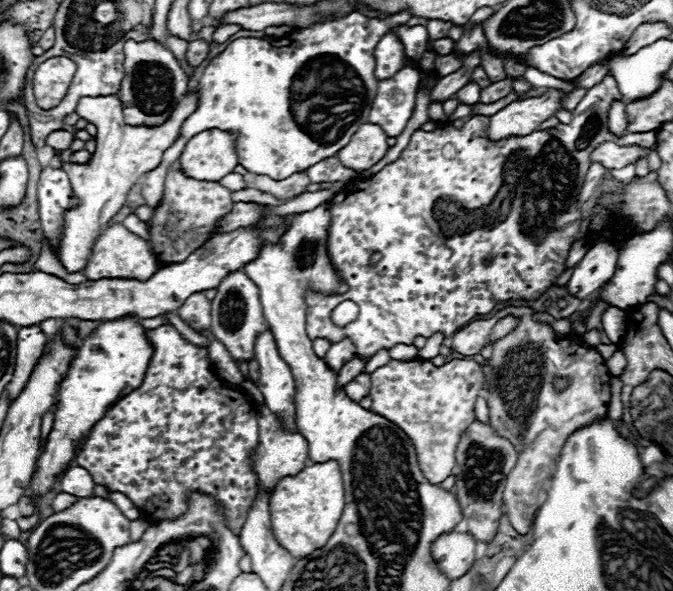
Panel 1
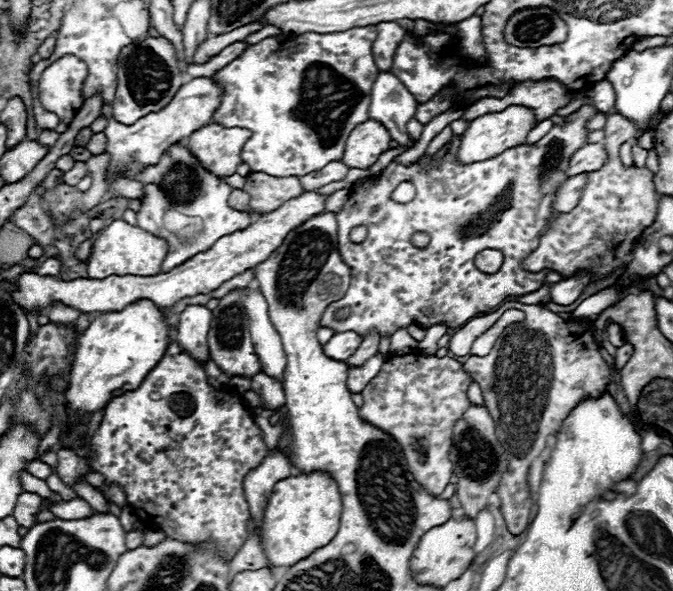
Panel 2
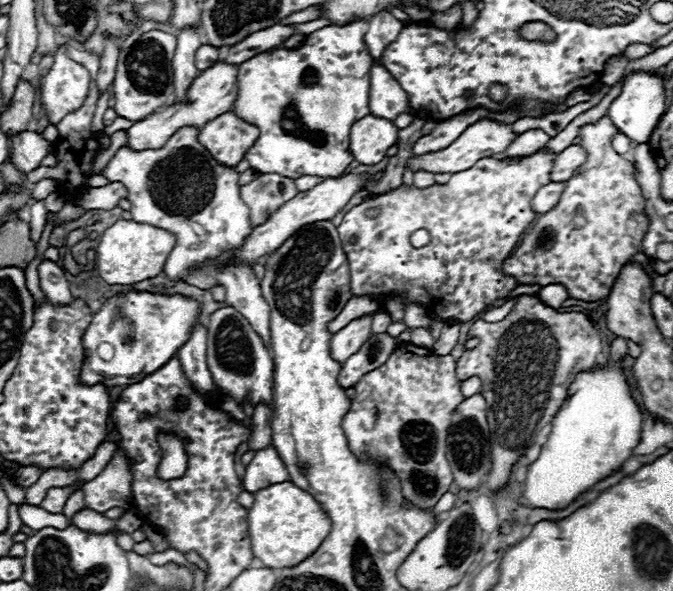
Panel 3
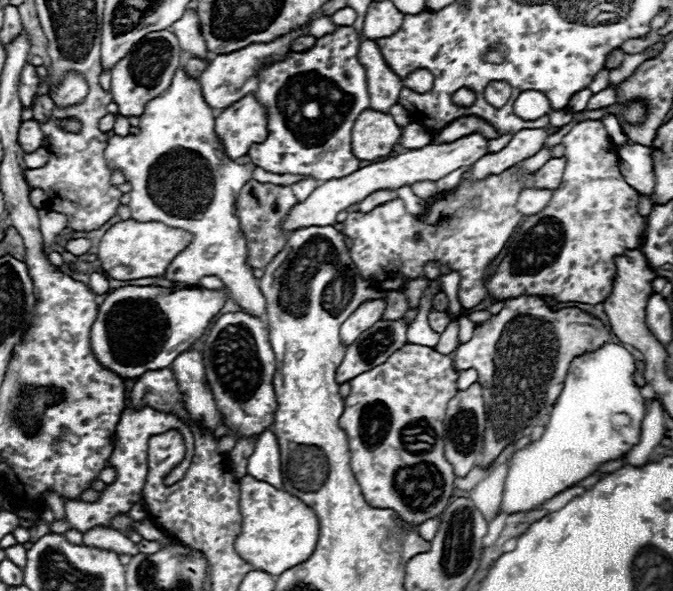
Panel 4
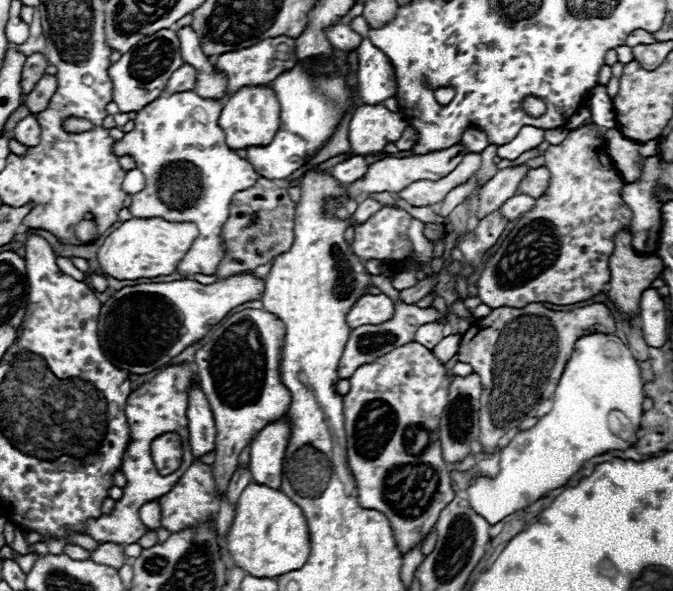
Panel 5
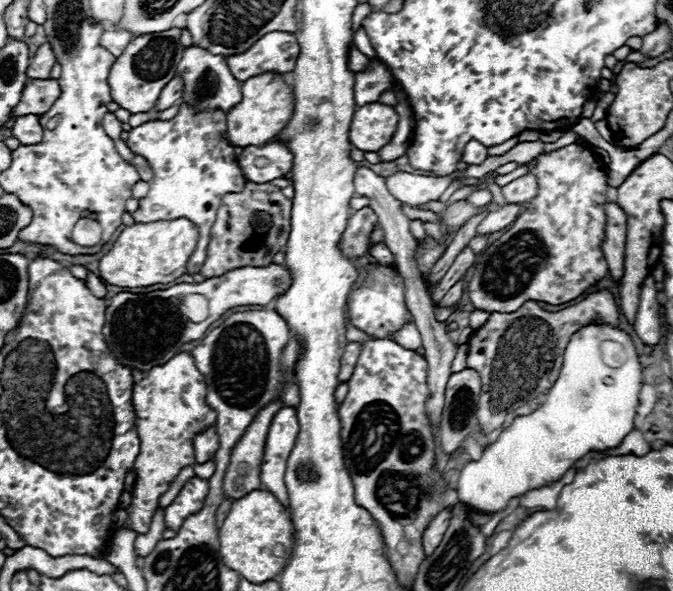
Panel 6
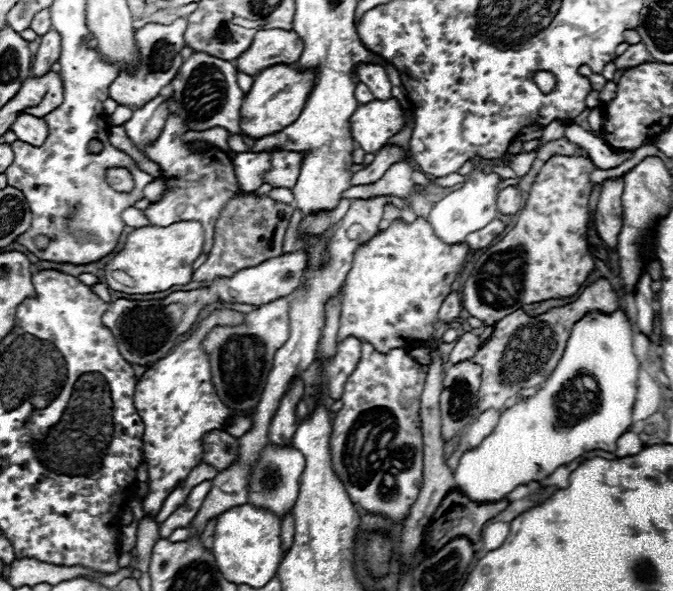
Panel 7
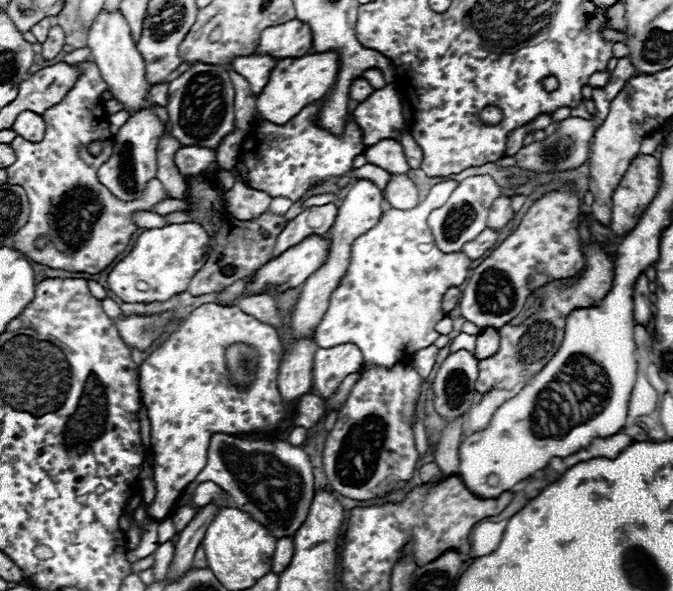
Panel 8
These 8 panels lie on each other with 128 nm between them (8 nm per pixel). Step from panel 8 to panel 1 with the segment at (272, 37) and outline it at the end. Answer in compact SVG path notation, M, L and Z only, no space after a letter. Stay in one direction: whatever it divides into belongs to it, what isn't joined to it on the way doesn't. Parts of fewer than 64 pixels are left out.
M196 92L186 94L170 120L160 128L144 128L144 126L126 126L122 122L122 102L116 94L110 96L86 96L78 102L76 114L92 124L96 124L96 150L86 164L66 162L62 168L68 172L72 192L78 204L64 212L64 230L60 238L58 256L66 272L82 272L92 254L92 246L102 234L102 228L108 226L114 214L126 204L126 196L130 188L152 168L156 168L162 160L162 152L172 146L172 142L180 134L182 122L196 110L198 98Z

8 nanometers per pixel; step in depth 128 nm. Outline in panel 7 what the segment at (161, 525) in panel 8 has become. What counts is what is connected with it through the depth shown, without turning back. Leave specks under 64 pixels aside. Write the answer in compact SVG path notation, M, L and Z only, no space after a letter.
M210 480L200 482L198 486L194 486L194 488L190 490L188 498L184 500L184 504L178 506L178 508L166 518L166 522L160 526L160 538L168 538L176 528L188 526L188 524L194 520L194 516L198 514L198 510L200 510L200 506L202 506L204 498L208 496L210 488L212 488L212 482L210 482Z

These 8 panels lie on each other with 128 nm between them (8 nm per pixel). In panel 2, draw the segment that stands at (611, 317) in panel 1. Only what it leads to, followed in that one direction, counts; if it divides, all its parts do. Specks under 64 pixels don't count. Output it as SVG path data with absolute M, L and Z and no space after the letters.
M610 322L610 324L608 324L606 334L608 334L608 340L610 340L616 348L624 344L624 332L622 332L622 328L620 328L616 322Z

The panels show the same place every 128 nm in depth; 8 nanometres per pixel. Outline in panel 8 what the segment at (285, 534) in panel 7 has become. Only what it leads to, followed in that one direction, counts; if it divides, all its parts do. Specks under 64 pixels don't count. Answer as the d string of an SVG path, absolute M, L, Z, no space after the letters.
M284 536L276 542L276 550L274 550L274 556L272 556L272 572L280 574L292 560L292 554L294 554L294 544L292 544L292 538Z

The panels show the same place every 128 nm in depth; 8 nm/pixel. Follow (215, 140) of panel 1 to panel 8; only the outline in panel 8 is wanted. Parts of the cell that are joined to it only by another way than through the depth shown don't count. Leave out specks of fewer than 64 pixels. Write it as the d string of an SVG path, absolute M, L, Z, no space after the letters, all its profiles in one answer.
M324 52L324 54L306 54L302 58L284 58L278 60L274 70L268 76L264 90L256 96L256 112L262 120L272 124L286 124L292 120L304 106L320 100L336 80L338 72L338 54Z

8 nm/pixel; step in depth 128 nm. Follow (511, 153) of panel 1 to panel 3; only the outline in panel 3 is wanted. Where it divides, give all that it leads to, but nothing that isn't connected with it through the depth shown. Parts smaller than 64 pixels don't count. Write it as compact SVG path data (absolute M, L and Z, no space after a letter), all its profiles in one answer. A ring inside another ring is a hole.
M544 148L520 158L484 158L478 160L472 168L452 174L450 182L446 184L432 184L428 188L408 188L402 184L396 190L378 194L348 210L342 224L338 226L338 234L350 266L352 296L370 296L378 302L378 310L370 316L386 312L384 302L388 298L398 298L406 306L410 302L422 306L428 316L436 316L444 322L468 322L496 300L506 298L518 286L518 280L514 276L504 274L502 260L516 250L520 236L538 218L530 202L538 188L550 182L554 158L556 154L546 152ZM376 206L380 206L382 212L376 218L366 218L364 210ZM418 228L426 228L430 232L430 244L424 248L414 248L410 244L410 234ZM354 236L358 240L350 242L350 238Z

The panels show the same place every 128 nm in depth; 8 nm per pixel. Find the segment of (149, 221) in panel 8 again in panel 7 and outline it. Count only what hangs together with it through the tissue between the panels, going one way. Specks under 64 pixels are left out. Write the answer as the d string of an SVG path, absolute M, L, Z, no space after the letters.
M130 206L130 208L126 208L126 210L122 212L122 220L124 220L126 226L130 226L130 228L140 228L140 226L148 226L148 224L150 224L150 222L144 218L142 210L138 210L138 208L134 208L134 206Z

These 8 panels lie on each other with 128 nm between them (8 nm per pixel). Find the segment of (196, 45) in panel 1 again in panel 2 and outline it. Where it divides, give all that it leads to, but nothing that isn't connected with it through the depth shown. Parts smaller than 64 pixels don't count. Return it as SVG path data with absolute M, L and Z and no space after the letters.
M252 22L252 24L246 24L244 28L236 28L236 30L232 30L232 32L226 32L226 34L220 34L220 36L212 36L212 38L204 40L204 42L196 48L192 60L194 60L196 64L204 64L204 62L208 62L212 56L216 56L218 52L222 52L226 46L244 40L250 32L256 32L256 30L260 30L262 26L264 26L264 24Z

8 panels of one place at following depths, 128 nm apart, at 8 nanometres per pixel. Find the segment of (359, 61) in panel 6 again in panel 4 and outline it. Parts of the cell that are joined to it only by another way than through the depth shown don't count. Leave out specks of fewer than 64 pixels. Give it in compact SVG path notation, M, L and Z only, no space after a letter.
M322 16L322 18L318 18L318 20L314 20L314 22L310 24L310 34L316 36L316 38L320 38L320 36L332 32L334 28L336 28L336 26L332 24L330 16Z

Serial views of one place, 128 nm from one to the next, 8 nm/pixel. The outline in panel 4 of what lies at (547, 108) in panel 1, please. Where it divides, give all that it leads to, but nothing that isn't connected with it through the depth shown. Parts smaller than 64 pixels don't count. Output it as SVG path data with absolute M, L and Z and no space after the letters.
M474 132L474 134L468 134L450 144L428 144L418 150L406 150L394 158L386 158L384 162L364 166L344 178L326 180L306 200L292 206L288 216L280 222L280 228L284 232L294 232L294 230L306 228L306 226L336 224L336 216L340 210L346 210L350 204L358 204L360 200L364 200L364 196L376 192L380 188L400 188L404 184L414 184L418 180L440 180L458 168L472 166L476 160L480 160L480 156L488 154L488 142L490 140L484 138L480 132Z

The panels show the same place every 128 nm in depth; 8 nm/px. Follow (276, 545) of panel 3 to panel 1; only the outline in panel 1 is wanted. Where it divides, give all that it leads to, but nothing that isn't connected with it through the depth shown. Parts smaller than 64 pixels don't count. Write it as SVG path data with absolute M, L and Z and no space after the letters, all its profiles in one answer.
M336 460L304 466L304 470L300 470L296 476L282 478L270 496L270 520L274 536L292 556L308 556L308 552L314 552L328 542L328 536L332 536L342 516L344 504L342 472Z

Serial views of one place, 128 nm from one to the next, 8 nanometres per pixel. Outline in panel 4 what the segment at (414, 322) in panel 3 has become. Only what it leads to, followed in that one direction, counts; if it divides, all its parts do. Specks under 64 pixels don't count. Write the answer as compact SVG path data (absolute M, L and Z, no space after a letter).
M417 278L407 282L404 287L404 293L407 297L410 308L418 308L420 305L420 298L424 290L429 286L430 280L427 278Z

